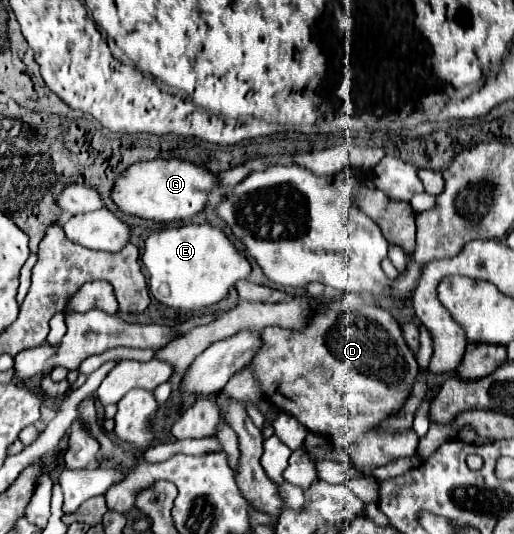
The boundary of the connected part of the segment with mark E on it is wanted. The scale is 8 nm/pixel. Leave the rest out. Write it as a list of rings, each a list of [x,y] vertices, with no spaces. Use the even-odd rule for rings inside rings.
[[[186,224],[150,234],[144,244],[142,264],[148,272],[150,294],[164,306],[186,312],[220,302],[236,282],[246,280],[252,272],[250,260],[240,254],[220,228],[210,224]]]

